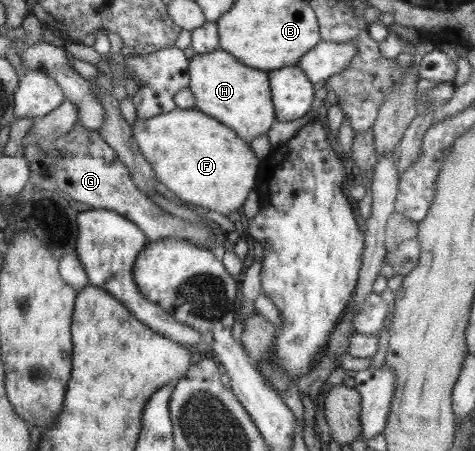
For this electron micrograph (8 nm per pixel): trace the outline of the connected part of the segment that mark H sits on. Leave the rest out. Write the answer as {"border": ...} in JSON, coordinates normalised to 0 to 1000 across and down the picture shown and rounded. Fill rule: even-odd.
{"border":[[[459,106],[436,120],[408,122],[398,140],[398,177],[396,197],[411,224],[408,242],[480,277],[516,319],[562,297],[581,264],[579,242],[571,239],[562,157],[524,151],[472,111]]]}

